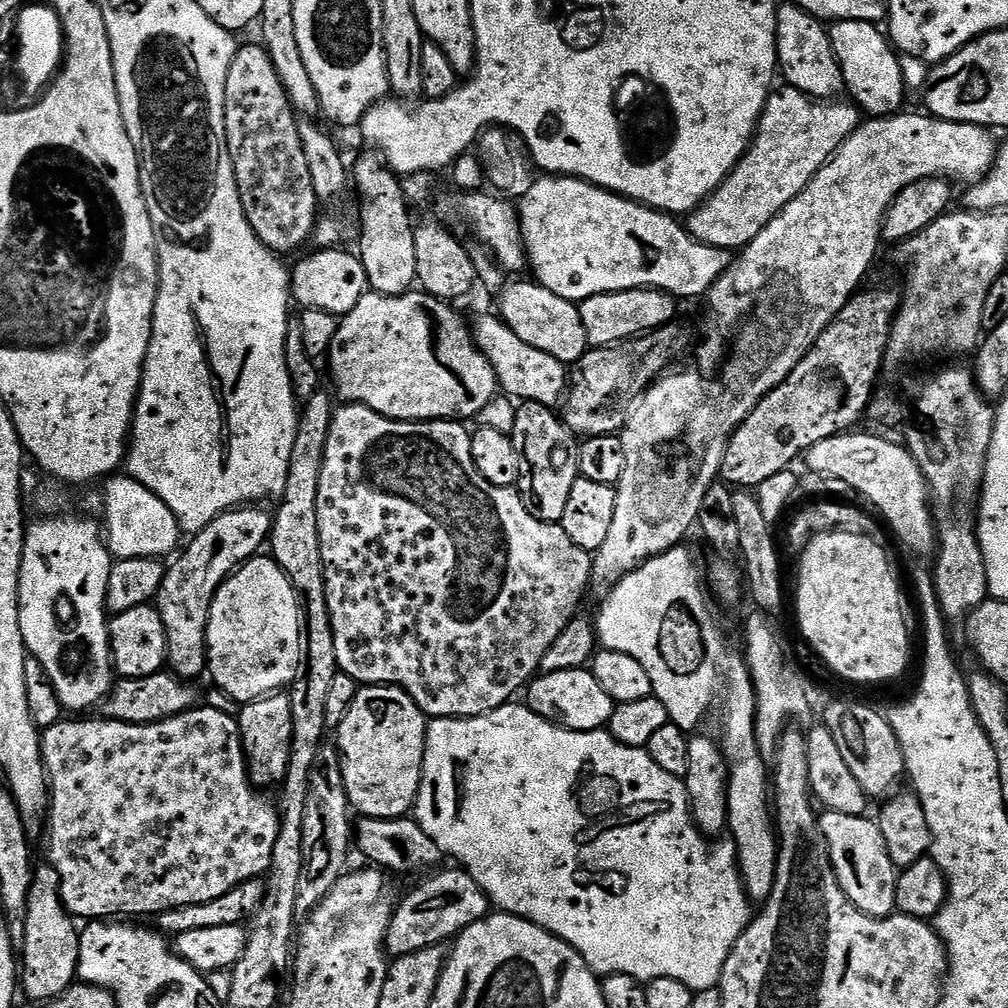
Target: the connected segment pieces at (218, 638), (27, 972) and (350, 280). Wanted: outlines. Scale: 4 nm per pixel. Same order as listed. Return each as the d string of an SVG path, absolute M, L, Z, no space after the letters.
M257 554L216 591L208 615L207 671L230 699L243 706L287 689L296 679L301 659L302 625L296 592L275 560Z
M37 867L32 877L32 889L28 899L28 909L26 910L26 922L24 923L24 956L22 952L22 971L18 976L18 984L32 1000L47 1002L58 998L77 979L76 967L78 966L78 946L80 945L80 932L78 924L73 917L68 915L68 909L64 907L60 900L60 883L56 873L51 867Z
M343 247L321 248L312 250L305 260L300 260L290 272L292 285L291 299L300 303L301 309L313 308L314 310L326 310L337 318L342 318L354 306L358 306L358 298L369 291L368 279L364 263L355 251L345 250Z

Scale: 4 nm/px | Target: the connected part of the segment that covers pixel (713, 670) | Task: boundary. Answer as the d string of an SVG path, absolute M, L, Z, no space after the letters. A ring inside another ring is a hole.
M677 546L666 550L662 554L652 556L645 560L643 564L638 564L632 572L626 575L617 583L612 585L608 596L600 604L600 613L594 617L596 625L596 635L599 643L604 648L610 650L618 650L622 654L630 654L630 658L638 658L638 662L642 662L642 666L646 666L646 674L650 674L650 682L652 683L652 695L657 696L661 700L662 705L666 706L668 711L668 719L671 723L676 724L679 728L685 730L696 730L700 723L704 720L704 715L716 707L720 711L720 720L724 723L724 740L722 739L722 747L724 750L724 758L728 762L728 825L732 830L731 839L736 846L736 855L740 865L740 875L744 877L744 887L753 901L767 901L768 895L772 893L772 887L776 881L776 858L778 855L778 832L774 827L774 812L770 807L770 768L766 765L765 757L760 755L760 743L756 741L756 691L754 690L754 682L752 675L748 669L748 661L745 660L743 651L732 640L728 640L728 636L724 633L724 628L720 625L720 620L716 617L716 612L712 609L713 601L710 599L709 589L706 587L705 577L702 575L702 568L696 565L696 560L692 557L692 552L685 546Z

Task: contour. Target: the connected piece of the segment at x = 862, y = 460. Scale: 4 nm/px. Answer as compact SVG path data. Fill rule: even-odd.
M861 430L831 436L806 453L808 468L820 476L841 480L856 492L861 492L882 515L888 519L896 536L912 552L931 557L938 544L936 522L932 518L928 480L916 459L910 455L903 443L883 440L880 436L867 436Z

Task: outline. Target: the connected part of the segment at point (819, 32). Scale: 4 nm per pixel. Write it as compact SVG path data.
M795 2L781 3L776 10L776 59L778 72L783 83L789 88L796 88L821 102L831 101L839 92L845 91L844 79L838 58L834 54L834 46L828 37L828 28L816 17L802 10Z

